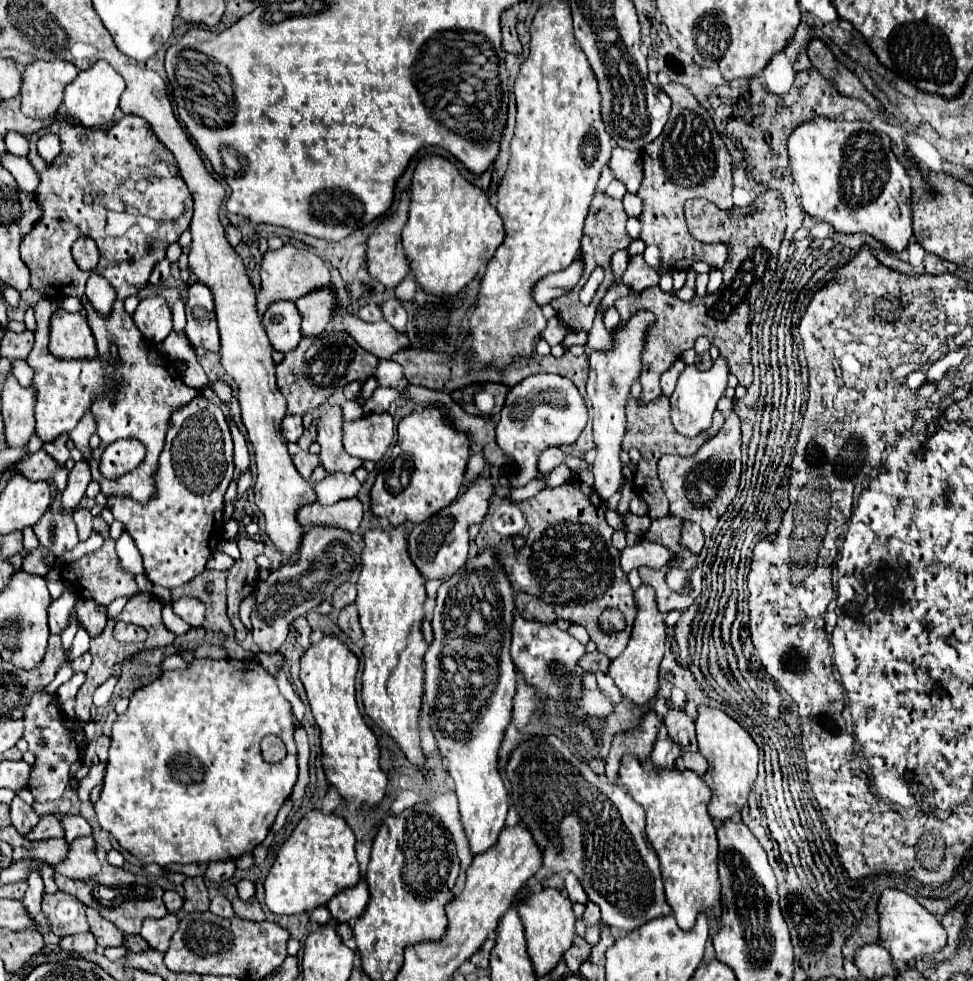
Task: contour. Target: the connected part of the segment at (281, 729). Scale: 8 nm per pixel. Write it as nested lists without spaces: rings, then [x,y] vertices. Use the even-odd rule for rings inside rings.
[[[195,658],[187,670],[173,670],[163,672],[155,682],[149,686],[137,690],[131,700],[125,714],[119,714],[117,722],[113,724],[113,736],[111,736],[111,750],[109,750],[109,762],[105,772],[105,786],[101,790],[99,800],[95,802],[95,812],[99,818],[99,824],[103,830],[113,834],[113,838],[131,852],[135,858],[139,858],[143,864],[201,864],[201,862],[217,862],[217,860],[237,860],[243,854],[253,852],[255,846],[259,846],[283,806],[283,802],[289,798],[293,784],[297,780],[297,746],[293,740],[293,710],[291,704],[281,696],[275,678],[257,662],[257,660],[235,660],[235,658],[223,658],[223,660],[211,660],[211,658]],[[267,734],[279,736],[287,746],[287,756],[279,764],[269,764],[261,756],[261,738]]]

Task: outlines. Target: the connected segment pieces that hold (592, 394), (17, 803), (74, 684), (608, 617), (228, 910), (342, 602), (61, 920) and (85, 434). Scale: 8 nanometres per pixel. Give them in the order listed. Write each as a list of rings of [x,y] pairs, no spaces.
[[[639,312],[627,322],[627,326],[613,332],[615,348],[609,352],[589,352],[591,360],[591,372],[587,380],[587,398],[593,406],[593,440],[597,448],[597,458],[593,464],[595,474],[595,492],[601,496],[601,500],[609,500],[623,484],[623,462],[619,458],[621,452],[621,440],[625,436],[625,404],[631,390],[631,384],[639,378],[641,370],[641,350],[643,350],[643,338],[647,334],[647,326],[651,326],[655,318],[651,314]]]
[[[15,796],[11,802],[11,822],[19,834],[27,834],[39,822],[39,814],[19,796]]]
[[[75,674],[69,682],[65,682],[65,684],[57,690],[57,700],[59,700],[59,704],[75,698],[75,694],[77,694],[79,686],[83,684],[83,680],[85,680],[85,674]]]
[[[617,608],[603,610],[597,622],[599,622],[601,632],[605,632],[605,634],[615,634],[615,632],[621,632],[625,628],[625,616]]]
[[[215,896],[211,900],[211,908],[209,908],[213,914],[221,916],[221,918],[231,918],[233,916],[233,908],[231,908],[231,902],[225,898],[225,896]]]
[[[345,582],[343,586],[339,586],[339,588],[333,592],[333,598],[331,598],[333,608],[335,608],[335,610],[343,610],[345,606],[353,604],[353,602],[355,602],[355,594],[357,594],[355,584]]]
[[[55,892],[43,896],[43,912],[51,922],[51,930],[57,936],[71,936],[87,932],[87,920],[85,920],[85,906],[71,898],[71,894]]]
[[[91,410],[85,412],[85,416],[79,420],[79,424],[69,432],[69,438],[75,442],[75,448],[83,454],[85,460],[93,460],[91,448],[89,448],[89,438],[97,432],[97,422]]]

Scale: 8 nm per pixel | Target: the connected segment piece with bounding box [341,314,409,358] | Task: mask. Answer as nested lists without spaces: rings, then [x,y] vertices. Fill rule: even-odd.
[[[345,314],[341,316],[341,322],[345,330],[355,338],[355,342],[359,342],[359,346],[375,354],[377,358],[391,358],[395,350],[401,350],[401,346],[409,346],[407,336],[395,334],[395,330],[391,330],[391,326],[387,326],[385,320],[369,324],[353,314]]]

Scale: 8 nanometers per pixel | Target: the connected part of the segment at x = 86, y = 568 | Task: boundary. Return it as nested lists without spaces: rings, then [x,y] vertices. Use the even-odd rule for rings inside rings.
[[[95,516],[93,518],[93,530],[103,536],[103,540],[105,540],[103,546],[97,552],[81,558],[77,562],[65,564],[65,568],[61,570],[61,580],[69,586],[69,590],[73,594],[77,594],[81,598],[91,598],[91,600],[95,600],[99,604],[111,604],[119,596],[127,596],[127,598],[135,596],[139,592],[137,582],[119,564],[119,556],[115,552],[115,540],[109,536],[109,524],[101,516]]]

